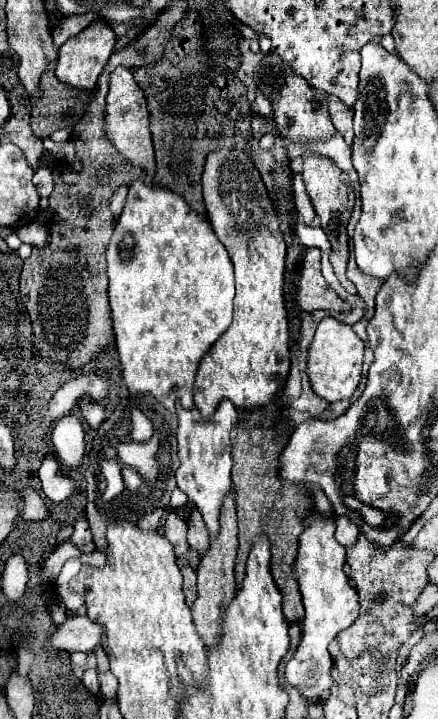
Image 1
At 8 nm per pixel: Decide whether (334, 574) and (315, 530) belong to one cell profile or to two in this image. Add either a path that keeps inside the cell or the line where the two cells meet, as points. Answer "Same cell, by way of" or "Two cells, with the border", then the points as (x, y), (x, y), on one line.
Same cell, by way of (320, 581), (315, 570)

